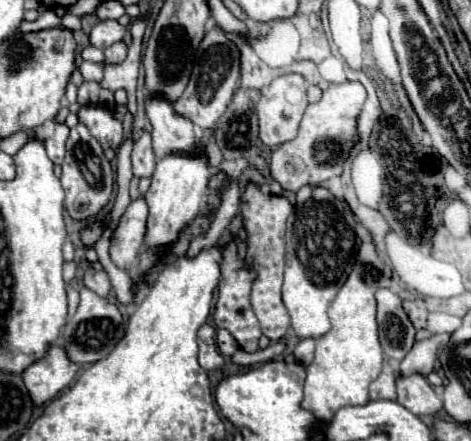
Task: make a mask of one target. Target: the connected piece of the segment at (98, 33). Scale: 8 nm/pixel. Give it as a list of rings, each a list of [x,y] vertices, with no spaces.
[[[100,21],[98,25],[94,25],[94,29],[90,31],[90,43],[98,49],[106,49],[116,41],[122,41],[124,33],[128,31],[128,27],[120,25],[118,21]]]

